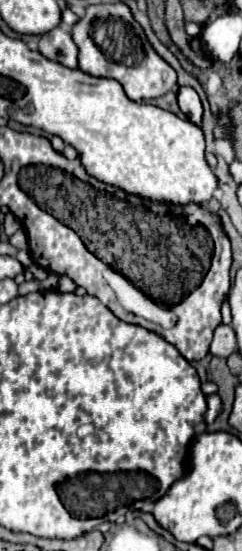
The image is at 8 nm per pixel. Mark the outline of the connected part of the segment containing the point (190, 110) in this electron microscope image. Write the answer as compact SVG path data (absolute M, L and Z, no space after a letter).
M180 87L178 105L194 125L202 125L202 101L192 87Z

